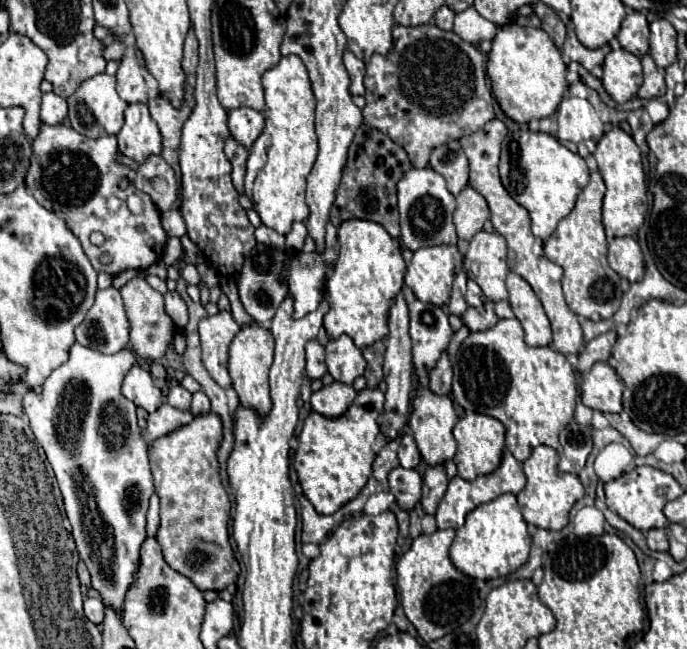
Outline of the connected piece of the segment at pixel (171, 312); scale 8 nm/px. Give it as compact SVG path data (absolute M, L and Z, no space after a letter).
M165 293L165 311L173 319L175 327L183 329L187 325L187 305L177 293Z

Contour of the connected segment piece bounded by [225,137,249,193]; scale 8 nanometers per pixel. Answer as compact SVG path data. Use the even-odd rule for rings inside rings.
M229 137L225 141L225 155L233 165L233 185L239 193L243 193L243 177L245 177L245 163L249 157L249 149L239 141L235 141L233 137Z

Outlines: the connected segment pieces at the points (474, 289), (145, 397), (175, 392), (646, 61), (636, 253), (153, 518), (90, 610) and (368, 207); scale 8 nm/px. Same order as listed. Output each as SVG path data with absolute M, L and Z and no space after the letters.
M467 281L467 293L465 293L465 301L471 305L471 307L479 307L485 303L485 295L481 291L481 287L475 283L475 281Z
M133 365L125 375L121 393L137 407L143 407L149 413L153 413L163 403L161 391L155 387L151 373L139 365Z
M181 385L177 387L171 387L169 389L169 395L167 395L167 403L175 409L181 409L181 411L189 411L191 409L191 393L187 389L183 389Z
M643 55L641 63L643 63L643 85L639 87L637 95L641 99L653 99L665 95L665 79L657 69L655 61L649 55Z
M623 237L623 239L613 239L609 243L609 253L607 253L609 267L619 273L623 279L629 283L641 281L643 279L644 257L633 237Z
M153 493L151 501L149 501L149 511L147 511L147 535L155 535L159 527L159 497L157 493Z
M85 599L85 615L95 625L103 623L103 601L101 599Z
M361 125L355 131L353 143L347 151L347 163L337 189L335 205L331 207L331 223L339 227L347 219L367 219L381 223L391 237L399 237L399 213L395 201L395 185L399 177L411 169L407 153L395 145L385 133L369 125Z

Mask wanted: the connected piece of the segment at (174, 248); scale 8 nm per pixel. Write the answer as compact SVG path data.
M170 237L164 247L162 261L167 266L173 265L178 261L182 254L182 245L179 238Z

